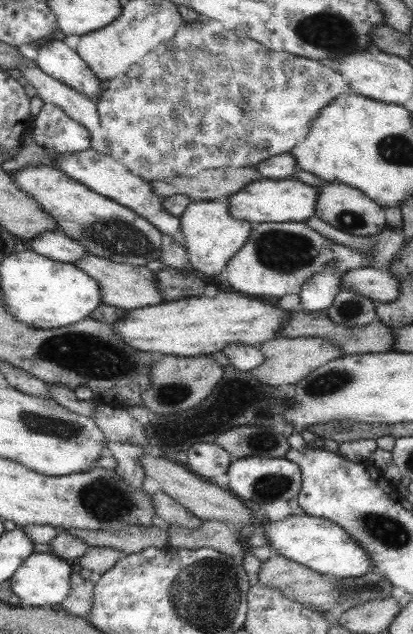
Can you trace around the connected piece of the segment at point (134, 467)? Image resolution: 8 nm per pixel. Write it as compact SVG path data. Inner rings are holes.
M106 442L105 447L110 450L112 458L116 459L115 471L132 487L140 487L144 479L144 471L140 465L140 454L146 451L140 445L126 442Z

